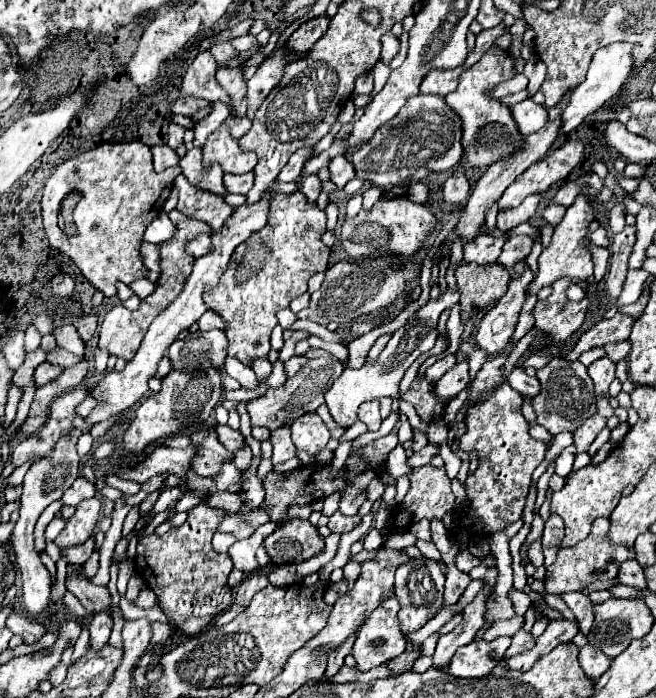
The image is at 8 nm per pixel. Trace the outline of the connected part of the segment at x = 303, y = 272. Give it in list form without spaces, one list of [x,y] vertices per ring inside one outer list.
[[[302,192],[294,194],[276,194],[272,198],[268,210],[268,224],[250,236],[238,250],[234,250],[230,266],[224,270],[220,282],[216,286],[208,286],[204,290],[204,302],[210,310],[218,312],[226,322],[226,336],[228,336],[228,354],[238,358],[242,364],[250,364],[254,358],[268,356],[270,350],[270,332],[278,324],[276,312],[288,308],[288,304],[306,292],[308,278],[316,272],[328,268],[330,248],[322,244],[322,234],[326,232],[326,214],[314,204],[308,202]]]

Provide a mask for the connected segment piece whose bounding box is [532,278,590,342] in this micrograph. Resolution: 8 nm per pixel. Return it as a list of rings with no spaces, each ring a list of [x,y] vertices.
[[[558,278],[552,284],[552,294],[546,300],[538,300],[534,306],[534,326],[552,342],[566,342],[586,320],[590,306],[588,296],[580,302],[566,300],[566,290],[578,284],[576,278]]]

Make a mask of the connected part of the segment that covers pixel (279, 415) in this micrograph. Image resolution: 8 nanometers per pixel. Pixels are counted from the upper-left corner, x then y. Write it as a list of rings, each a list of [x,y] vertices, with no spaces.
[[[334,356],[308,360],[308,364],[302,366],[302,370],[298,370],[294,376],[290,376],[284,386],[270,388],[264,396],[260,396],[248,404],[248,414],[250,414],[252,426],[266,426],[266,428],[274,430],[284,424],[292,424],[296,418],[300,418],[306,412],[314,412],[324,402],[324,392],[332,386],[334,378],[338,378],[344,372],[344,368],[346,368],[346,362],[342,362]]]

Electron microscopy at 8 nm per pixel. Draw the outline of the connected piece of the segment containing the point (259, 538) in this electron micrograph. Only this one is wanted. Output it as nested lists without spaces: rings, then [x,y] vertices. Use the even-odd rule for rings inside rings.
[[[262,524],[260,528],[256,528],[256,532],[254,532],[250,538],[238,540],[238,542],[228,550],[228,554],[230,554],[232,562],[234,562],[234,566],[236,566],[238,570],[242,570],[244,574],[252,574],[252,572],[258,568],[256,558],[254,558],[256,550],[258,550],[260,544],[264,542],[264,538],[266,538],[268,534],[272,534],[276,528],[278,528],[278,524]]]

